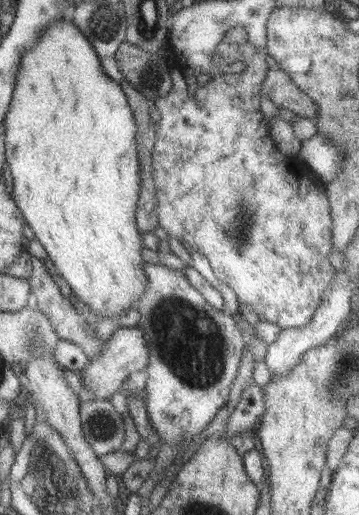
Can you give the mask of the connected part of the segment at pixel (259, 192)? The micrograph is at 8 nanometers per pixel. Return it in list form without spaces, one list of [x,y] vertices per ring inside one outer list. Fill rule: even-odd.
[[[253,50],[253,53],[243,58],[245,71],[233,74],[224,74],[212,78],[206,85],[197,86],[194,97],[189,95],[186,77],[179,67],[173,66],[170,71],[172,79],[171,91],[162,98],[157,98],[154,105],[161,114],[161,120],[157,123],[157,136],[154,141],[153,151],[149,161],[152,163],[152,176],[154,179],[155,199],[157,199],[156,214],[159,225],[169,236],[177,239],[185,239],[194,250],[199,250],[207,256],[214,274],[224,281],[238,297],[239,304],[244,303],[257,313],[261,321],[278,325],[281,330],[289,328],[305,327],[317,311],[321,303],[323,292],[334,282],[337,271],[329,262],[332,252],[332,217],[327,198],[326,184],[316,174],[310,172],[297,155],[285,155],[281,153],[276,142],[269,133],[268,123],[260,108],[261,82],[265,79],[269,66],[267,65],[267,53],[265,50]]]

